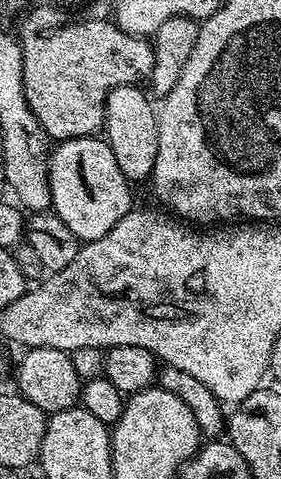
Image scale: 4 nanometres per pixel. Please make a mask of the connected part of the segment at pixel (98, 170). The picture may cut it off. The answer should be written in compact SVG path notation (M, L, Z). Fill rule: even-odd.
M98 136L58 142L50 150L48 181L53 213L83 243L101 239L133 209L132 186L127 177L121 175L121 167L117 167L117 159L113 159L106 140Z

